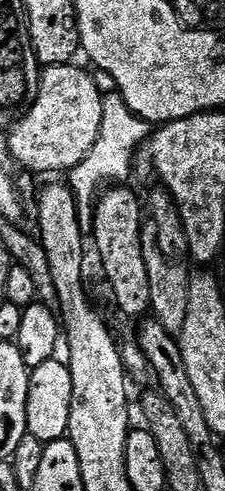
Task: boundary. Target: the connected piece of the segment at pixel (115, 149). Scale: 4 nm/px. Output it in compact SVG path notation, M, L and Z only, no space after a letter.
M123 102L117 106L118 114L112 114L112 112L104 114L99 136L92 145L91 152L66 176L67 183L78 204L80 226L84 232L91 231L92 228L92 216L95 213L94 203L101 189L100 182L128 173L132 166L131 158L136 146L139 143L141 145L148 134L148 126L143 119L137 117Z

